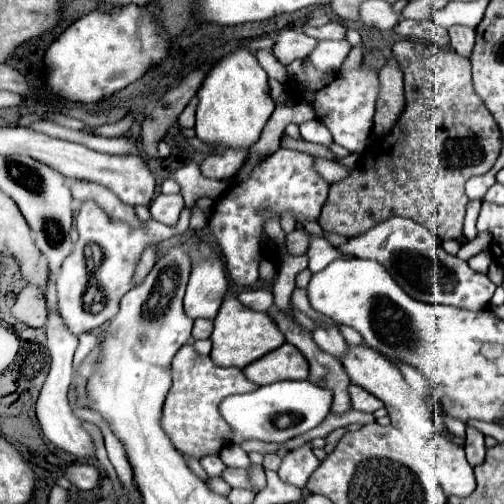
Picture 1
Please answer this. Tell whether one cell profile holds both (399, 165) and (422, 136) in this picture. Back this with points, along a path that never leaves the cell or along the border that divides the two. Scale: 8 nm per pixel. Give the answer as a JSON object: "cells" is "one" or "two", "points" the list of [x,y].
{"cells":"one","points":[[402,145]]}

